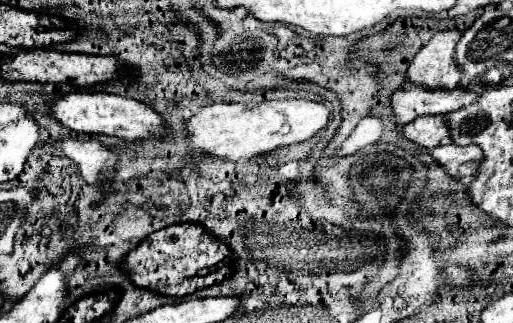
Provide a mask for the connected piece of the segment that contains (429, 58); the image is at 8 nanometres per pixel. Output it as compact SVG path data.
M459 28L435 32L435 36L415 54L407 70L409 82L427 88L455 88L463 76L463 68L455 64L455 48L461 34Z

